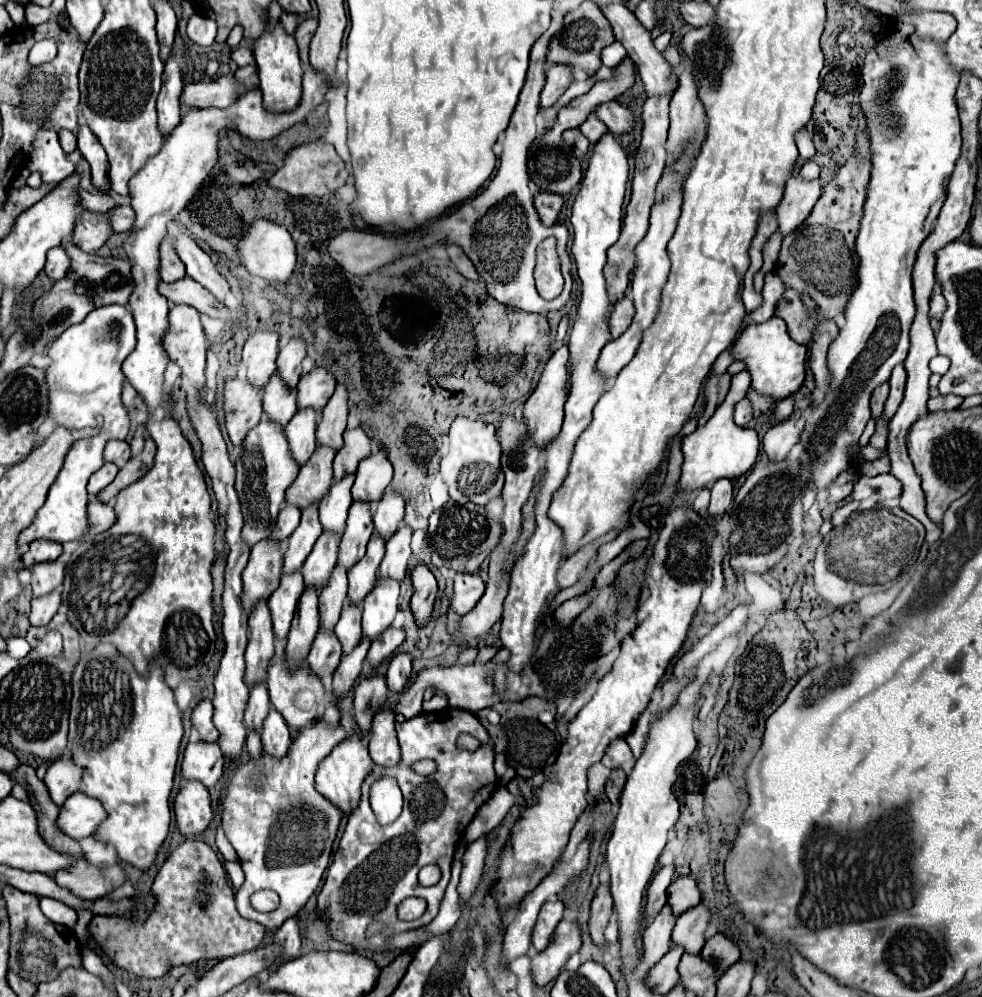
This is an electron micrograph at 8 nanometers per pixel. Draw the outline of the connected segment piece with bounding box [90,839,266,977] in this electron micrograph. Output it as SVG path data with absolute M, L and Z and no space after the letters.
M186 839L170 853L170 857L166 859L164 867L158 871L152 883L152 893L156 897L156 905L148 915L148 919L144 921L144 925L136 925L120 917L102 917L102 915L96 915L90 923L90 933L102 945L104 953L120 969L126 969L128 973L134 973L138 977L164 977L176 965L190 965L198 959L226 959L232 955L240 955L260 947L266 935L266 929L260 923L248 921L236 911L234 889L228 883L222 861L202 841Z

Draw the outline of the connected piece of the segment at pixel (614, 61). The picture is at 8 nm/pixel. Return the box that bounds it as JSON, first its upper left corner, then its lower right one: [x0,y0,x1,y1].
[602,43,626,67]

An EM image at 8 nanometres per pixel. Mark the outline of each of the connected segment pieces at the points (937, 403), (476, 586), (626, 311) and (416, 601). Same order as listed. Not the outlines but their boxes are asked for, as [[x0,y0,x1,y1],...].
[[928,395,962,411],[452,573,484,615],[610,297,634,339],[412,565,438,627]]

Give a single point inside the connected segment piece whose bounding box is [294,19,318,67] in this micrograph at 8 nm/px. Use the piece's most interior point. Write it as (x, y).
(303, 35)

